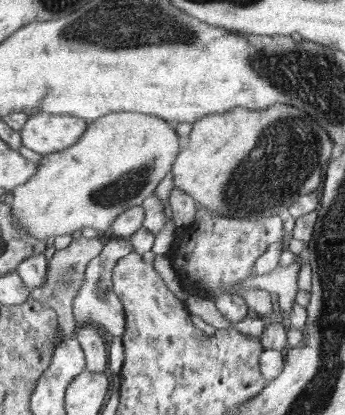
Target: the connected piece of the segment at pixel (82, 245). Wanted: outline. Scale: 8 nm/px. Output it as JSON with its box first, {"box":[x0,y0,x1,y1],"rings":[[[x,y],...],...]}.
{"box":[31,237,105,343],"rings":[[[81,237],[72,241],[72,243],[60,251],[55,251],[52,259],[49,261],[48,279],[42,287],[36,287],[31,290],[31,297],[37,301],[44,303],[46,306],[52,307],[58,315],[58,326],[60,328],[61,337],[59,337],[59,343],[64,340],[74,339],[76,336],[76,322],[74,316],[74,302],[76,296],[80,294],[80,288],[84,286],[84,280],[86,280],[86,270],[88,270],[88,264],[92,259],[95,259],[104,250],[105,241],[100,239],[86,239]]]}

